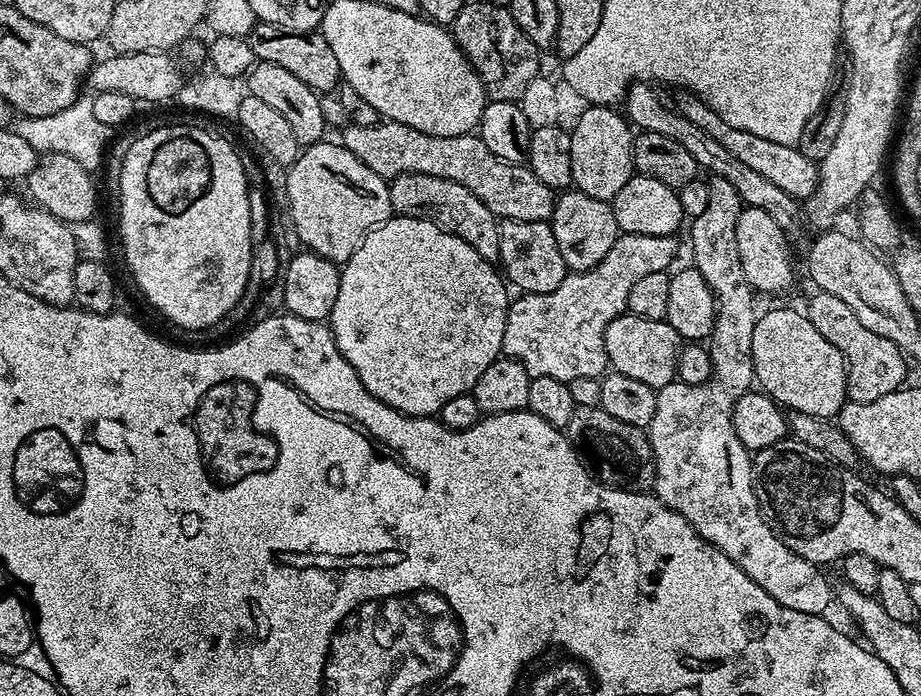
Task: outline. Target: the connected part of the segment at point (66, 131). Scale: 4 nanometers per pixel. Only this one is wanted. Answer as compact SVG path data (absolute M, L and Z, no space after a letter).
M81 95L73 104L66 106L66 110L58 110L58 114L25 116L17 121L14 131L34 147L37 153L66 154L66 158L74 158L74 162L78 162L84 168L88 164L97 169L103 165L102 158L112 130L109 125L95 117L93 100L89 95Z

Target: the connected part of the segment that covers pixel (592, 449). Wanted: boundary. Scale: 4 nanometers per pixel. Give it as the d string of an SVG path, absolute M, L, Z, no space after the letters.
M600 407L576 408L570 418L566 435L580 461L596 479L612 488L627 492L648 492L656 483L654 450L648 441L648 433L638 426L629 426Z

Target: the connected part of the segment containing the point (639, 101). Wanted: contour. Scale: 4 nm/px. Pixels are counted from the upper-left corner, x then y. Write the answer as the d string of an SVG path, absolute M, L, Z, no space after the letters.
M633 81L625 93L624 107L626 106L627 110L625 113L627 119L637 129L674 138L675 141L685 146L686 150L694 154L694 160L699 169L704 171L705 168L712 176L726 178L726 182L730 182L730 186L734 186L734 190L738 190L741 205L766 210L766 214L770 214L770 218L774 218L774 222L778 222L780 228L791 229L791 224L796 219L801 219L802 204L799 199L792 197L781 187L774 186L765 175L758 174L752 167L746 166L746 162L739 161L720 142L715 142L710 134L706 134L704 130L695 126L694 122L682 118L673 107L669 105L667 107L651 88L653 87L645 81Z

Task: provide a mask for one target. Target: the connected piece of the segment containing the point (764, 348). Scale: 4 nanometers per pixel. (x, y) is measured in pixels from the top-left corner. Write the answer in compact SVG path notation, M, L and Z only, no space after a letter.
M792 308L761 311L754 326L752 357L755 383L781 408L829 421L839 417L848 400L848 368L838 346L826 342L803 311L795 312Z

